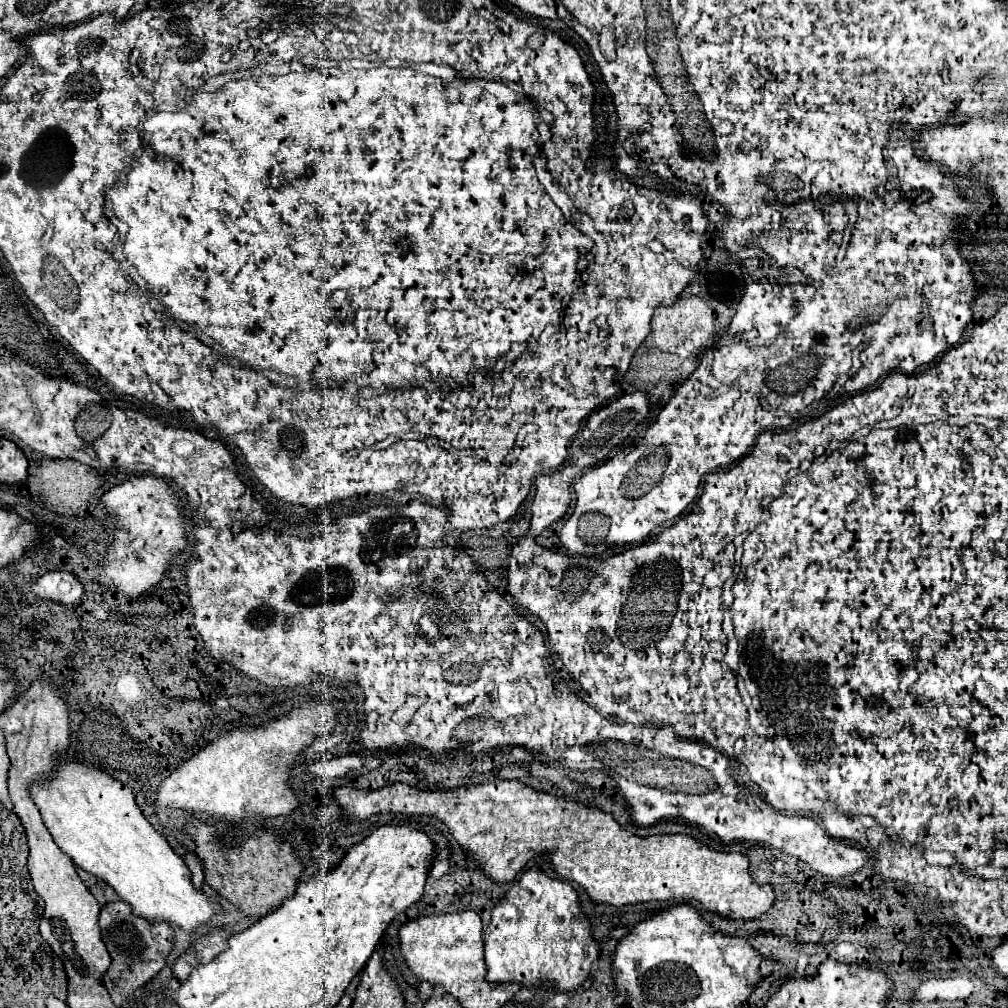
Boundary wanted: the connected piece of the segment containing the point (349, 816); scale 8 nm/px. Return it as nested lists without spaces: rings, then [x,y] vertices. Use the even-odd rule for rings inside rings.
[[[500,780],[492,784],[460,786],[460,788],[448,788],[448,790],[436,790],[436,792],[426,792],[426,790],[418,790],[408,784],[396,782],[392,786],[376,790],[376,796],[372,790],[342,786],[334,790],[334,798],[344,806],[346,820],[354,822],[354,820],[366,820],[368,816],[382,810],[380,802],[384,800],[384,790],[394,792],[394,796],[390,792],[390,800],[394,806],[406,808],[406,812],[412,812],[412,814],[428,814],[442,820],[450,828],[458,844],[466,852],[470,852],[470,856],[474,858],[474,864],[478,864],[496,882],[512,882],[516,874],[522,872],[526,864],[536,858],[536,854],[550,852],[550,864],[554,866],[558,876],[584,886],[588,896],[598,904],[626,906],[626,904],[652,902],[652,900],[684,900],[684,902],[698,900],[710,912],[716,912],[728,918],[742,918],[742,920],[754,920],[762,916],[764,912],[768,912],[774,904],[772,884],[754,882],[750,874],[750,862],[742,854],[710,850],[706,844],[686,834],[656,834],[656,836],[642,838],[622,828],[612,814],[602,812],[600,808],[586,806],[576,800],[558,798],[554,794],[538,792],[522,784],[520,780]]]

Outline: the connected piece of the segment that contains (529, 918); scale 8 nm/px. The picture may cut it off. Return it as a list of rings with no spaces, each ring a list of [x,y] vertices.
[[[528,868],[518,880],[512,882],[512,888],[500,898],[492,908],[492,922],[484,932],[484,952],[488,966],[490,982],[518,982],[522,986],[540,986],[550,984],[558,990],[574,990],[588,976],[592,964],[598,960],[598,944],[592,938],[592,924],[582,912],[578,892],[570,882],[548,876],[540,868]]]

